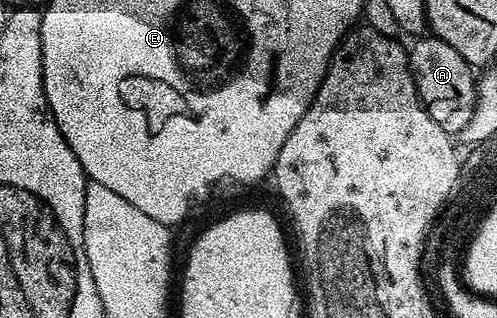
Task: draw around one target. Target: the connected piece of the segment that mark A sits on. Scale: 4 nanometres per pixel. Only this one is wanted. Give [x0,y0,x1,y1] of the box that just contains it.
[410,36,476,136]

